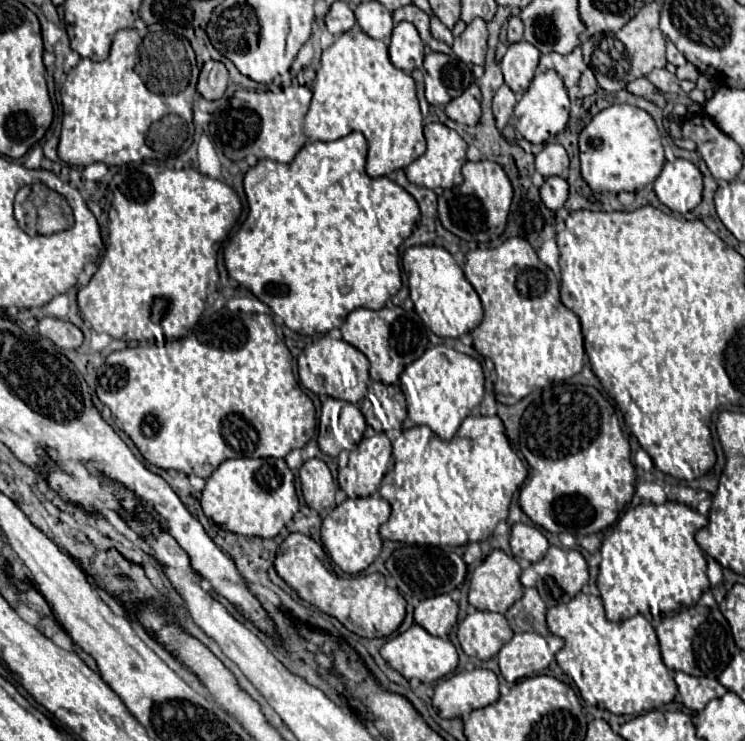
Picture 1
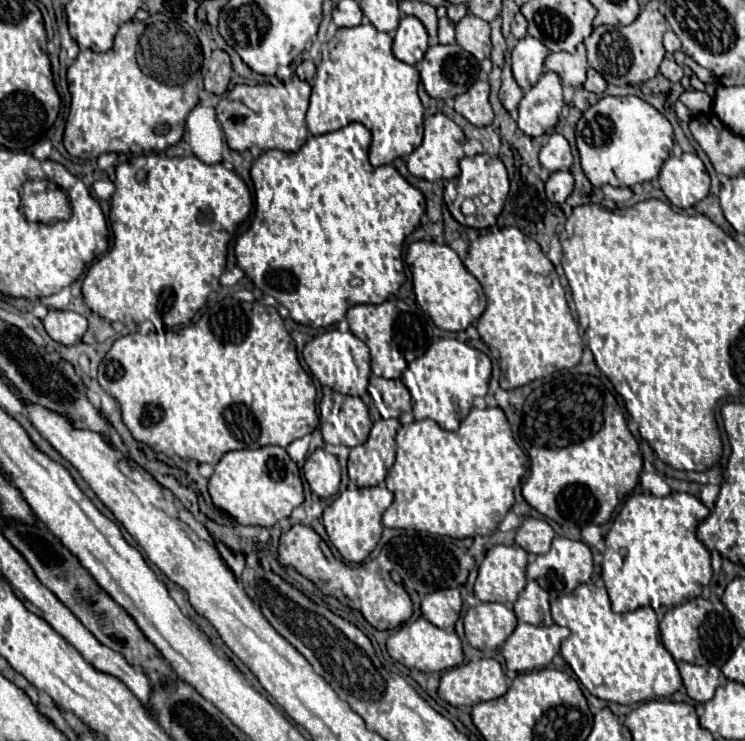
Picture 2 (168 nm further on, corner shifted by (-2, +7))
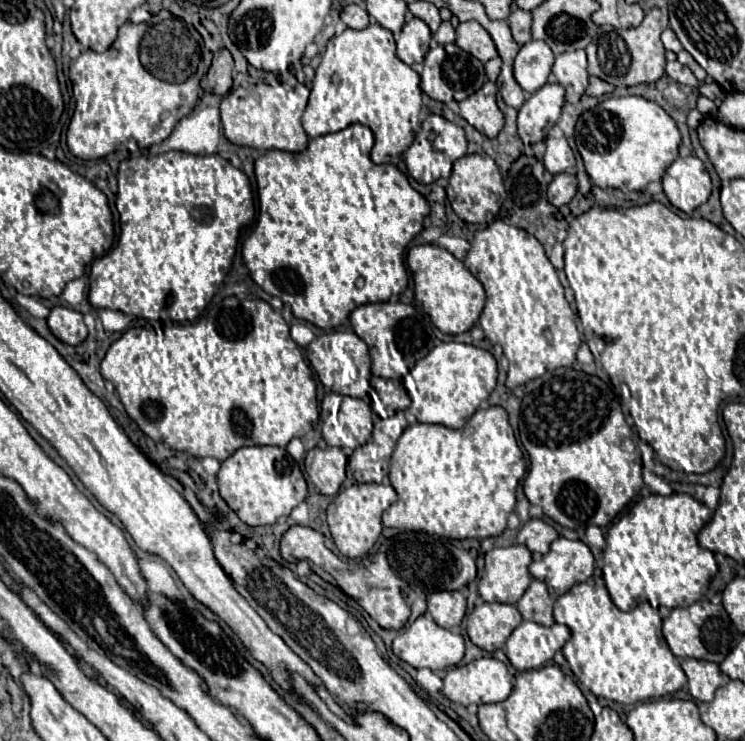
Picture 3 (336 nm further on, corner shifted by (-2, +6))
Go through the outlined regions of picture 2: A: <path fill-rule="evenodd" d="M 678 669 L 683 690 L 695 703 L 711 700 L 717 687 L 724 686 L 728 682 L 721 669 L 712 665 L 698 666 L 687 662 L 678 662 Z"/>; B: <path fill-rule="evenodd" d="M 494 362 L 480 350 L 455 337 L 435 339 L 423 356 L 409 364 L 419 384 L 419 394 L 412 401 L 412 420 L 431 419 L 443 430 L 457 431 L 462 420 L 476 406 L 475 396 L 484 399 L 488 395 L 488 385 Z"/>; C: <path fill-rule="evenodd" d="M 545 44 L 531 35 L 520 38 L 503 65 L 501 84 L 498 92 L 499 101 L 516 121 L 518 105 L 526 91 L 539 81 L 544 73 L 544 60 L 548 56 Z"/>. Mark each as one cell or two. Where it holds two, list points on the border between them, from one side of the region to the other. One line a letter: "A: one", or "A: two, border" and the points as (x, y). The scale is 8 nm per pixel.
A: one
B: one
C: two, border (508, 59), (512, 76), (524, 92)

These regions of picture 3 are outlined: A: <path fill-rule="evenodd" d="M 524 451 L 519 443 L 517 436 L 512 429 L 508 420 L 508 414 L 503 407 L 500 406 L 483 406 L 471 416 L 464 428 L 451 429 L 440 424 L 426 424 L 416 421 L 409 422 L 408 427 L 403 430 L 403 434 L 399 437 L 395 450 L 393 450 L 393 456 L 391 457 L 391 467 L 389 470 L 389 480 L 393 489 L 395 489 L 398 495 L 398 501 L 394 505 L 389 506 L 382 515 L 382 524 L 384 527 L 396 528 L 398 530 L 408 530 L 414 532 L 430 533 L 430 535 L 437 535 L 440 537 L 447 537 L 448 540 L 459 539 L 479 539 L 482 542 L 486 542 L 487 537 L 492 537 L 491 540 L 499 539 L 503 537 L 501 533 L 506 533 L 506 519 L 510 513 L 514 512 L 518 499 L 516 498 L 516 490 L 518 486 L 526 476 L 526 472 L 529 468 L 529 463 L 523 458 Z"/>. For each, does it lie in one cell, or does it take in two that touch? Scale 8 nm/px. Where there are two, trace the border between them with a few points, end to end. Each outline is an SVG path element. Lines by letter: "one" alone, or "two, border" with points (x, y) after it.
A: one

